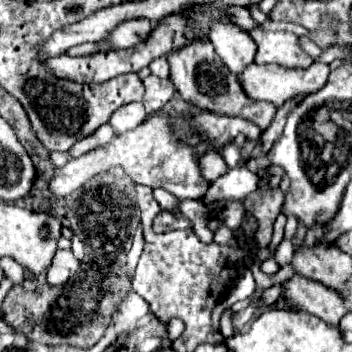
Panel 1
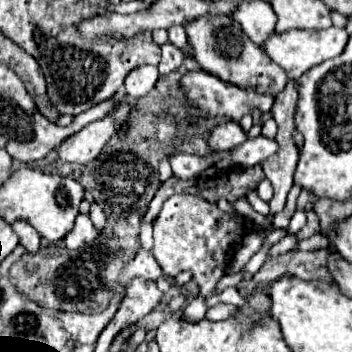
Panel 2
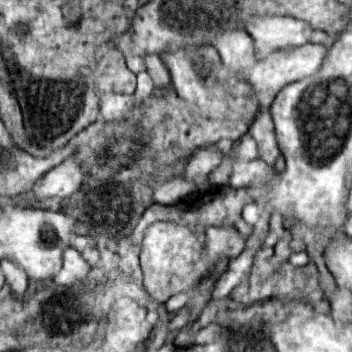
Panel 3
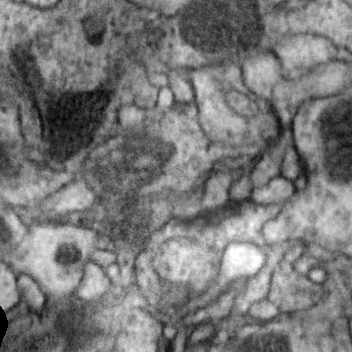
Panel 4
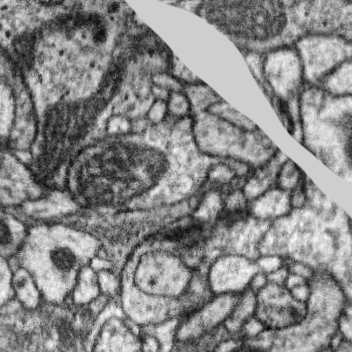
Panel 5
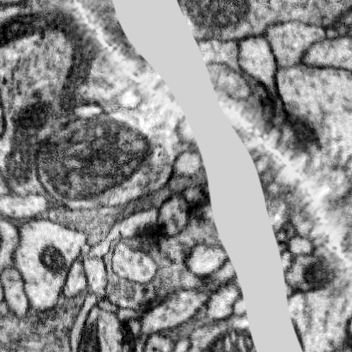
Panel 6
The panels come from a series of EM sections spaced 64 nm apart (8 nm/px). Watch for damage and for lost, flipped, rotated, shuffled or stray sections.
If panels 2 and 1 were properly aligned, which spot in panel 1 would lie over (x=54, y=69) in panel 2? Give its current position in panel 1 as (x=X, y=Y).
(x=38, y=106)

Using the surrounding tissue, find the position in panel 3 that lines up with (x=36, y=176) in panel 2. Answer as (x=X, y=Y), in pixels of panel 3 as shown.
(x=19, y=211)

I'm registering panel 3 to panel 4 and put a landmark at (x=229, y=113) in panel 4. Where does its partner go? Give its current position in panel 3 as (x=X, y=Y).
(x=208, y=97)

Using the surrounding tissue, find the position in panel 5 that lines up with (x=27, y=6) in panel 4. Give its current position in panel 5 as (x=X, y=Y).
(x=33, y=3)

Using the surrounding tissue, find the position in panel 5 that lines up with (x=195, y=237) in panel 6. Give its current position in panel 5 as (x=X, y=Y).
(x=226, y=248)

